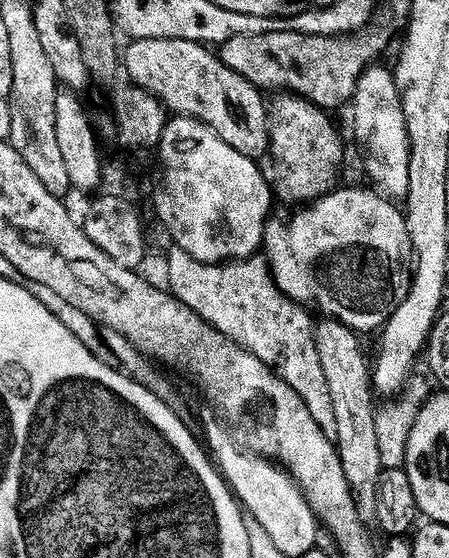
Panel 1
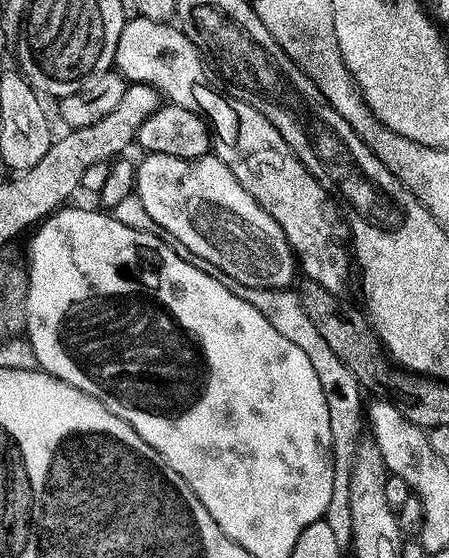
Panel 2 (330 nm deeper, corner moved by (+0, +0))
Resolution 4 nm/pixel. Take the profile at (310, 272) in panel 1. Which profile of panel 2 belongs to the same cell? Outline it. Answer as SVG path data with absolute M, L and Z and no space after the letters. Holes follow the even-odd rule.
M148 154L143 158L144 161L140 160L135 165L134 194L142 206L146 206L146 214L150 214L150 218L154 218L154 222L158 222L158 226L162 226L175 243L186 246L189 257L205 265L213 264L208 266L217 273L230 274L230 278L242 282L242 286L288 288L291 285L291 280L298 276L298 260L284 237L282 226L278 226L278 222L242 188L226 162L219 160L215 154L200 156L196 160L174 158L170 154Z

